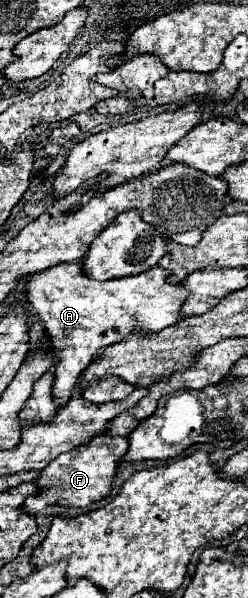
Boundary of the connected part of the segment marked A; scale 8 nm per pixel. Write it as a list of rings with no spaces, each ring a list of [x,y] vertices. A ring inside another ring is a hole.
[[[84,259],[72,263],[58,263],[50,269],[26,277],[26,297],[52,339],[52,349],[58,355],[54,405],[66,405],[74,393],[78,373],[98,355],[106,345],[122,341],[132,331],[156,333],[174,325],[180,319],[180,305],[188,293],[180,285],[166,281],[166,271],[152,267],[146,273],[132,277],[96,281],[84,273]]]

